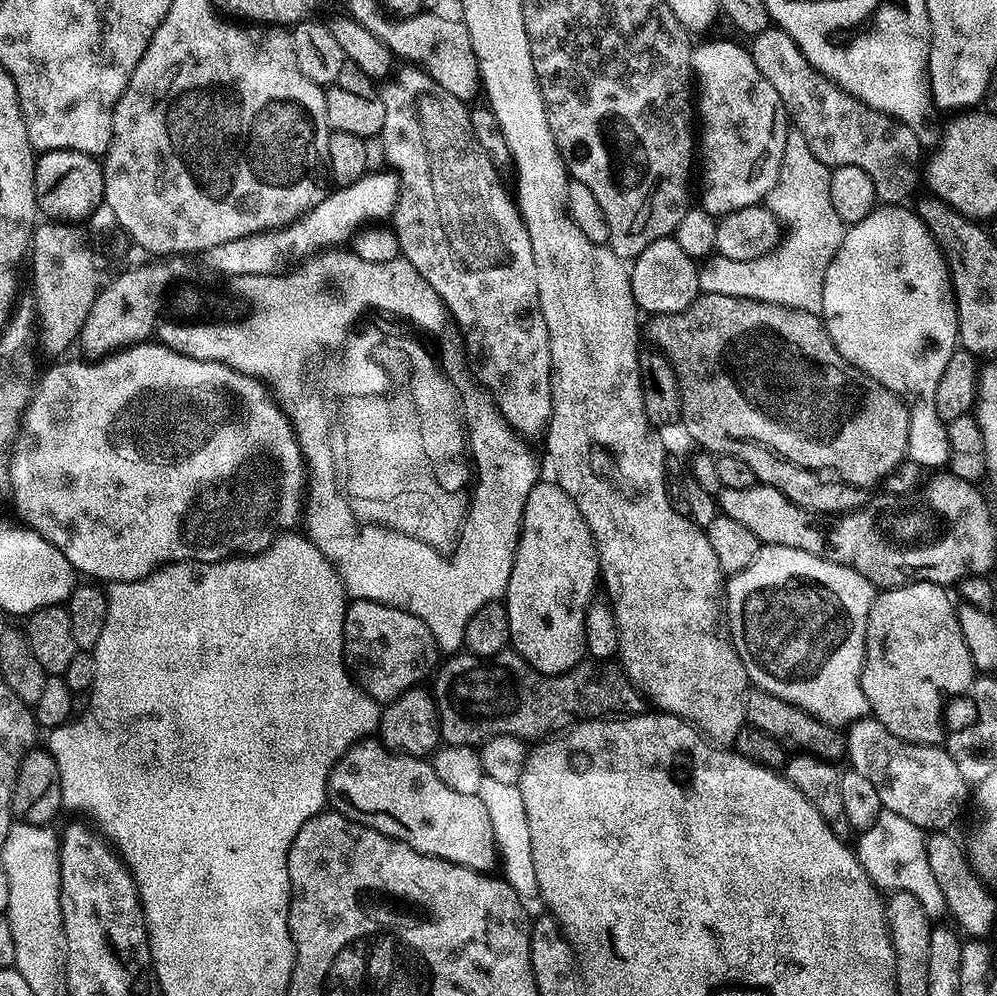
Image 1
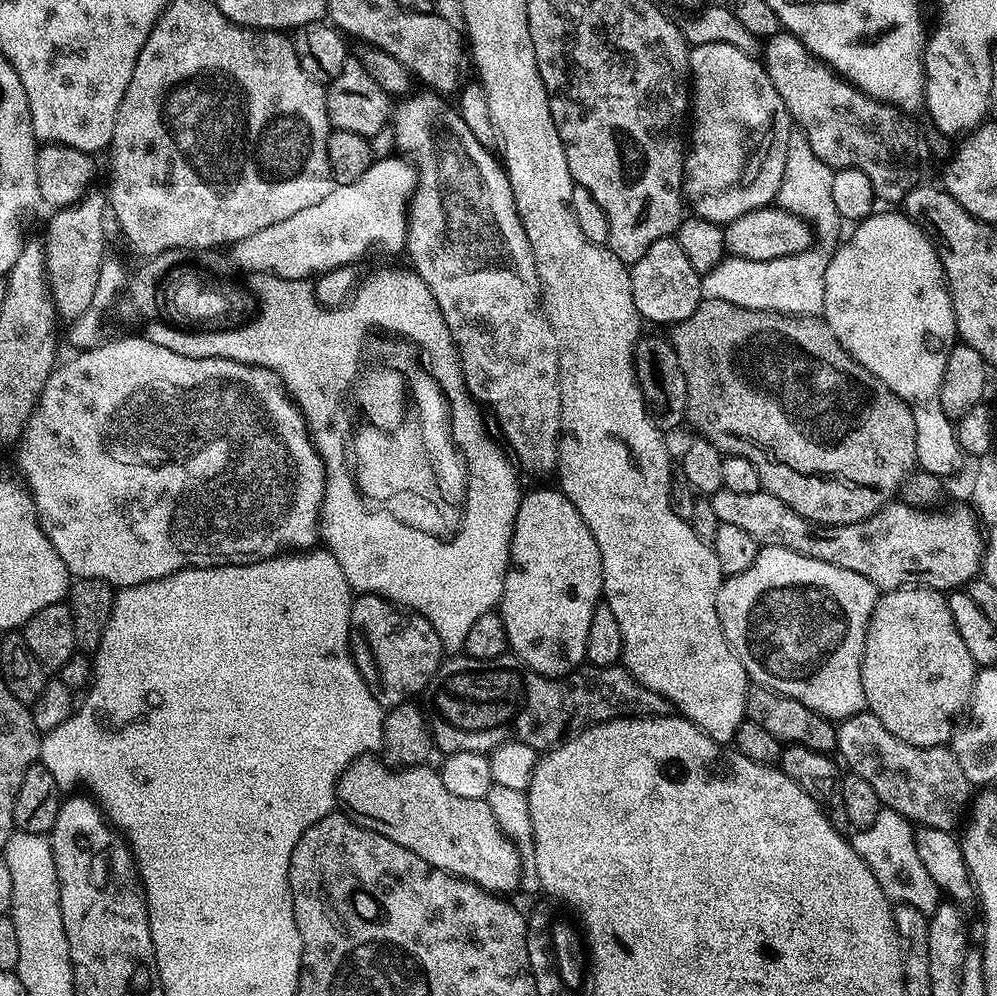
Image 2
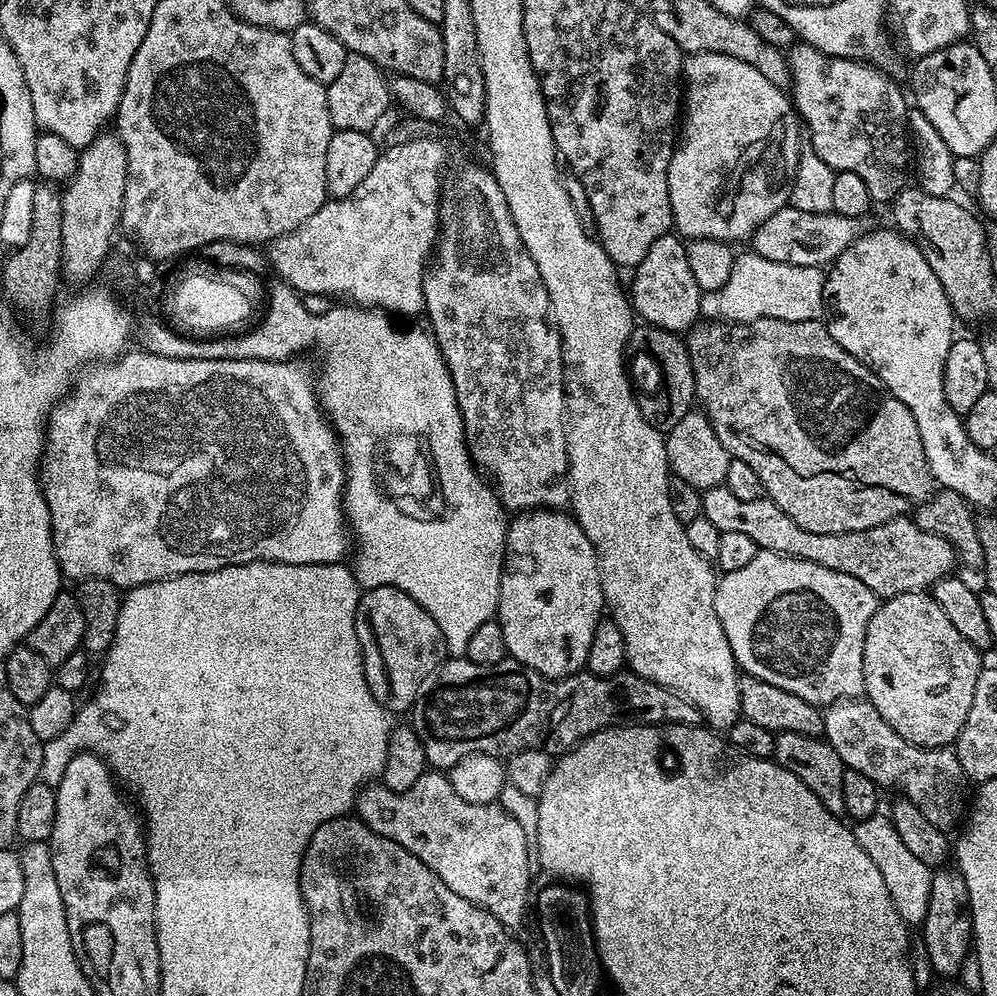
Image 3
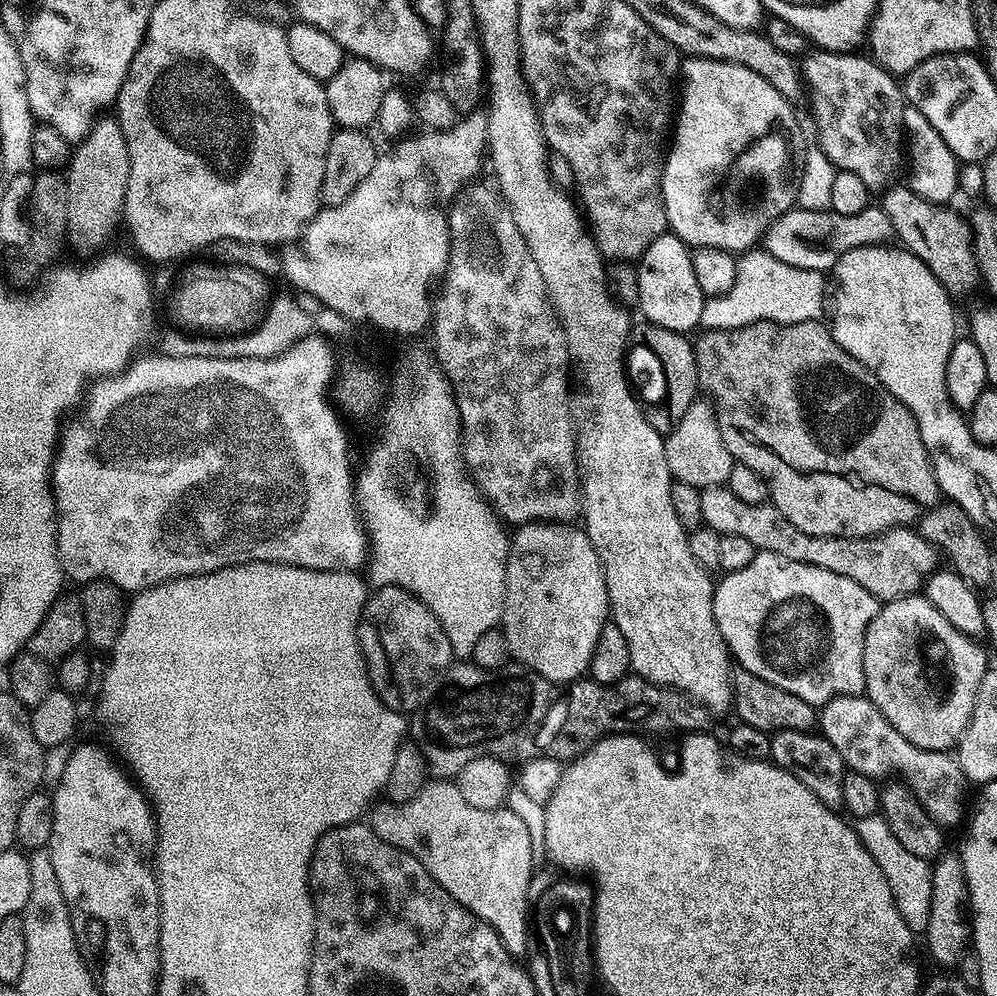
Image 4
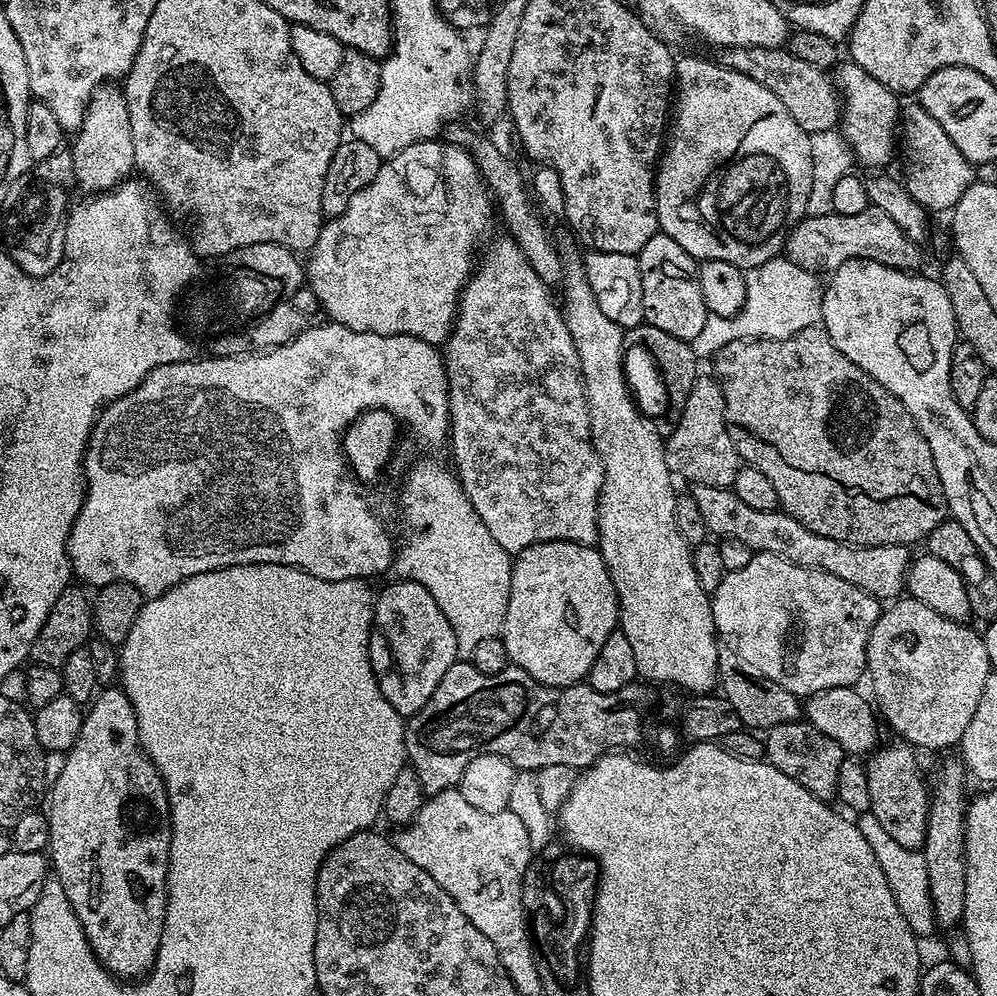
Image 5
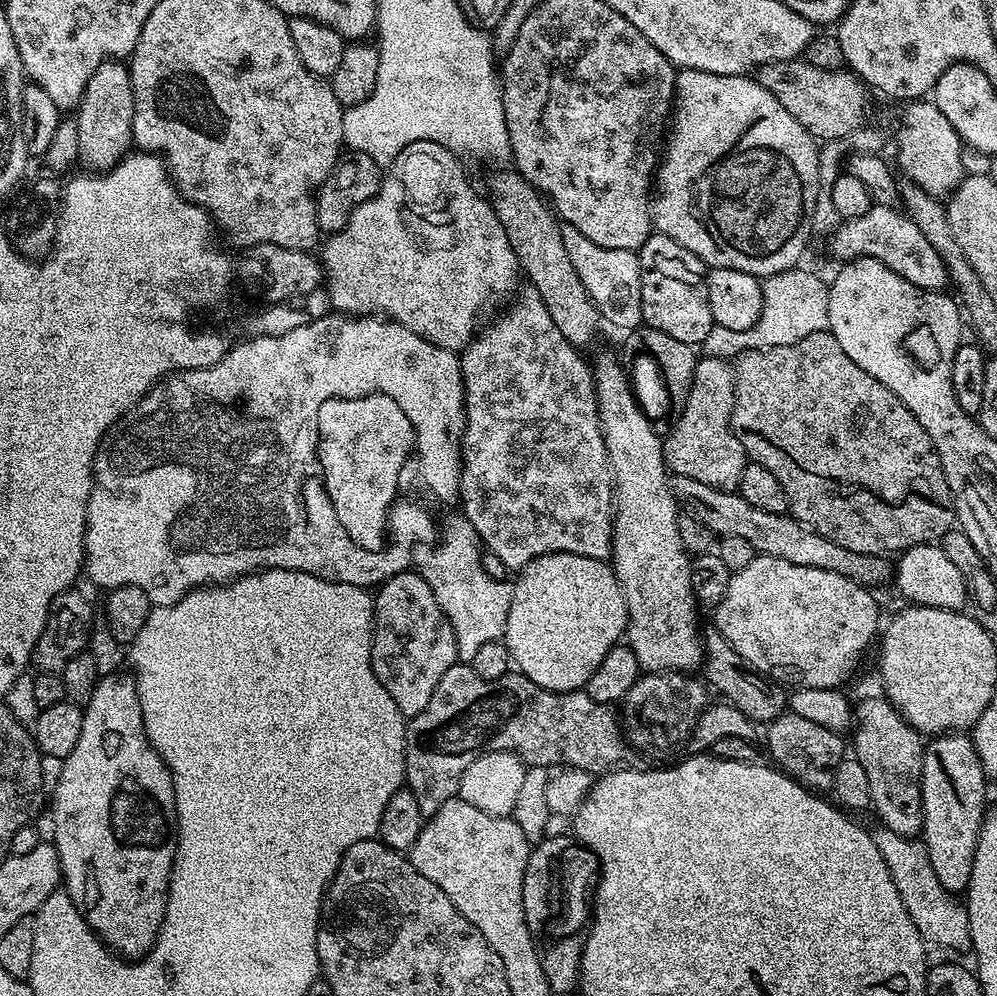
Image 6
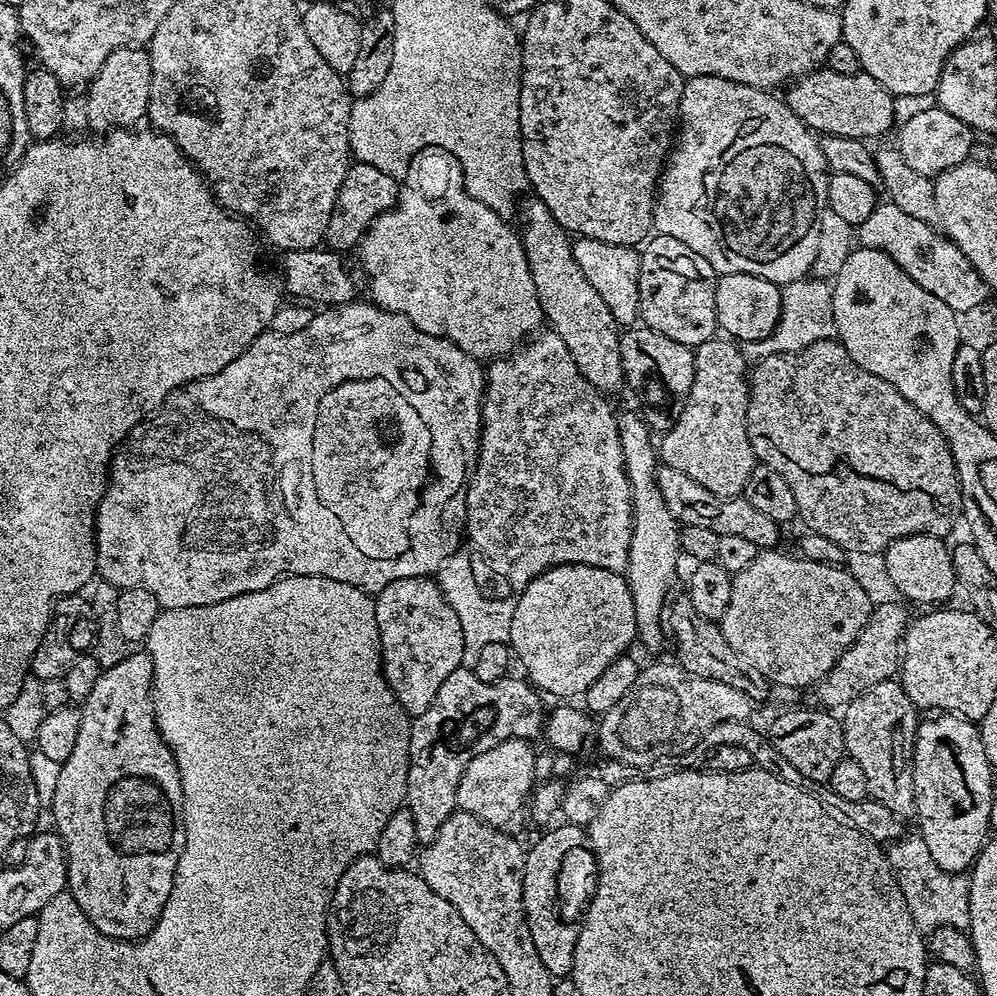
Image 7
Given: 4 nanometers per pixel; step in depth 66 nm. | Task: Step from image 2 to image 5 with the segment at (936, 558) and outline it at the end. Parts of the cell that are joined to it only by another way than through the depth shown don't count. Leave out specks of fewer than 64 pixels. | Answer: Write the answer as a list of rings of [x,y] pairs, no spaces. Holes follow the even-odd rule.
[[[692,484],[690,490],[692,500],[696,503],[696,512],[700,515],[697,517],[708,527],[713,537],[736,538],[746,542],[753,553],[769,552],[789,560],[791,564],[834,574],[834,578],[842,578],[842,582],[850,582],[879,600],[895,599],[905,589],[908,566],[912,560],[907,545],[854,547],[853,544],[814,534],[814,530],[806,530],[802,522],[783,510],[754,510],[751,506],[746,506],[746,502],[742,502],[742,498],[738,498],[738,494],[734,494],[731,488]]]

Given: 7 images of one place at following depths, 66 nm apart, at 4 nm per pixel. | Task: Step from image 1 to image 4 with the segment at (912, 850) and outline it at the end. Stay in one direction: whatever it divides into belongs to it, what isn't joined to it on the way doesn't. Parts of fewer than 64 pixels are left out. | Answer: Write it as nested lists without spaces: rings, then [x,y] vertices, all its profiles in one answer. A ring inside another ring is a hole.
[[[879,814],[855,819],[854,827],[859,840],[885,874],[887,885],[890,886],[892,897],[895,898],[895,905],[898,906],[898,912],[906,922],[907,928],[913,934],[925,933],[929,924],[931,865],[924,859],[916,862],[914,854],[898,842],[898,838],[891,833],[889,824]]]

